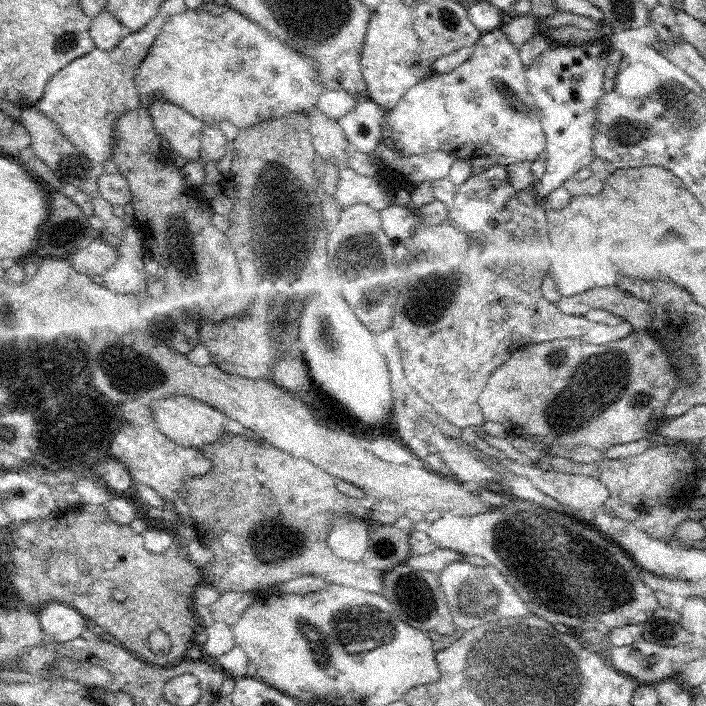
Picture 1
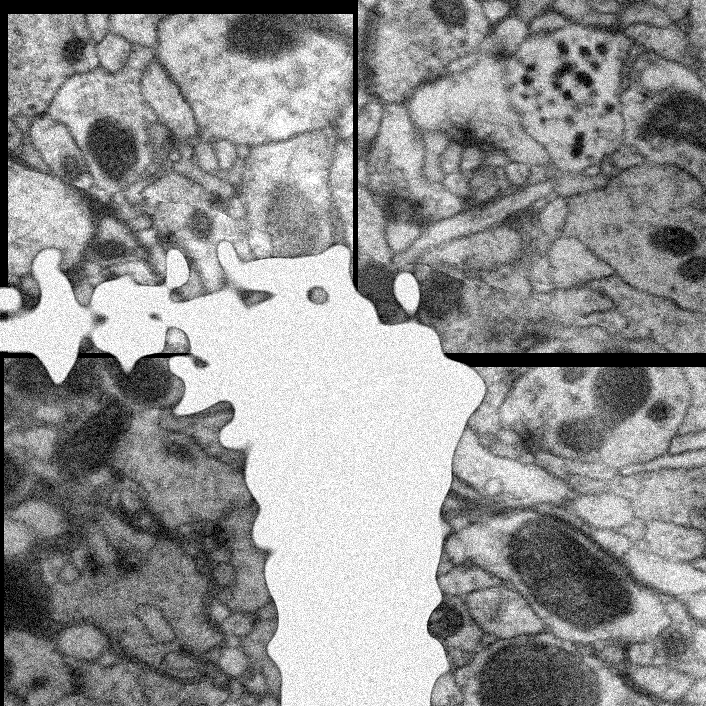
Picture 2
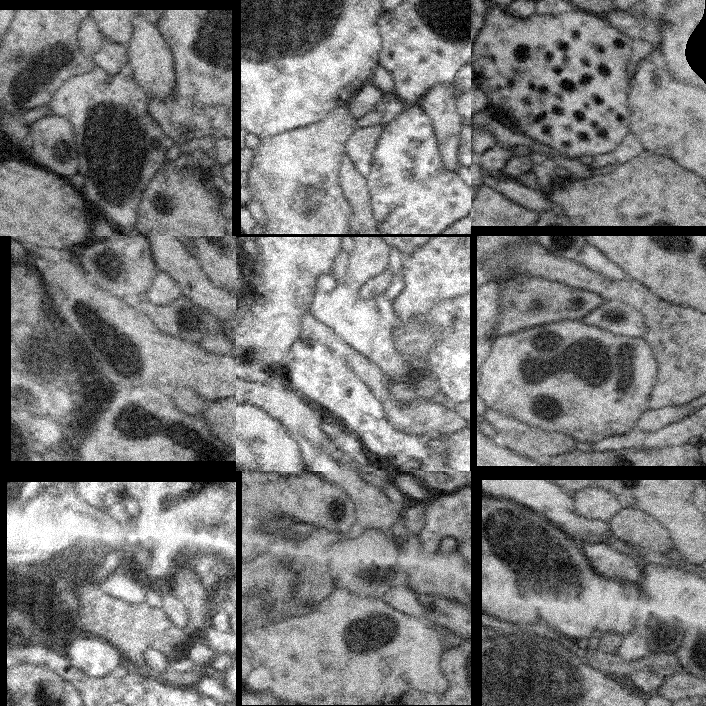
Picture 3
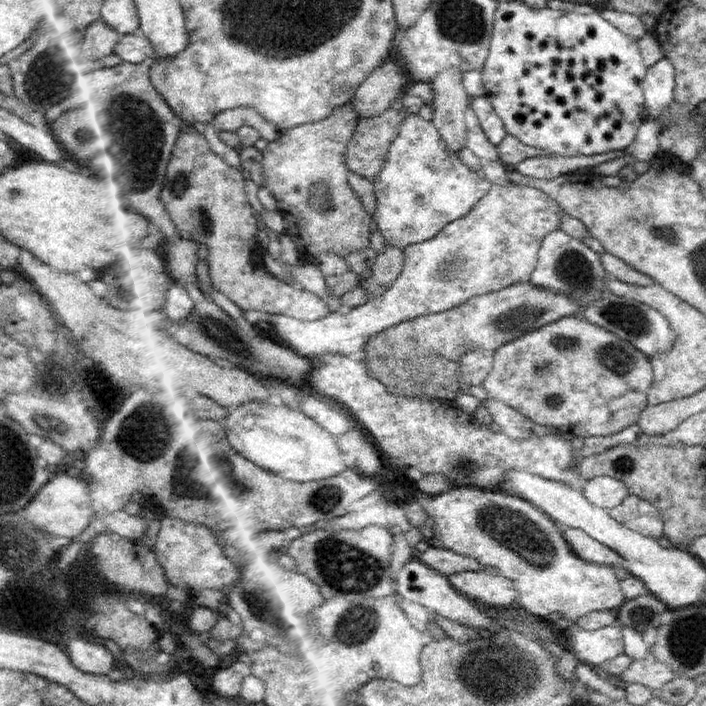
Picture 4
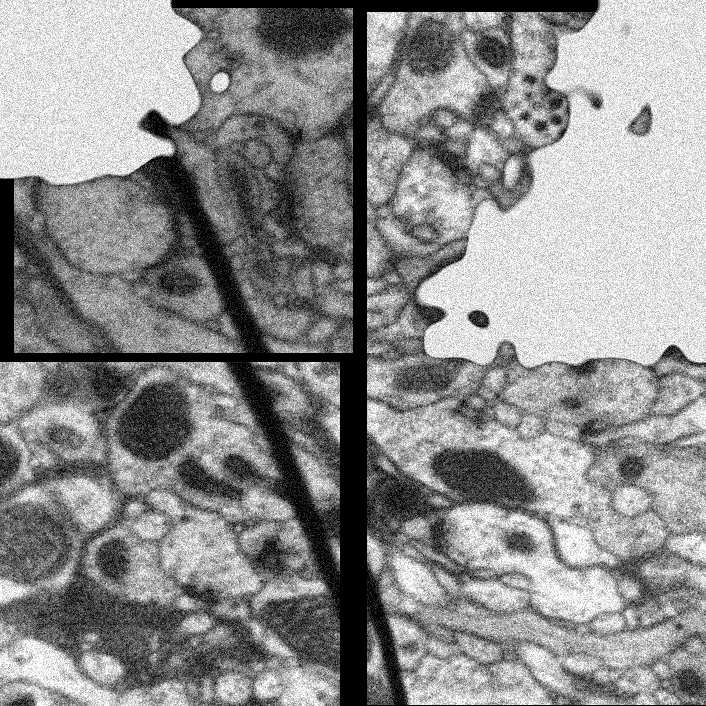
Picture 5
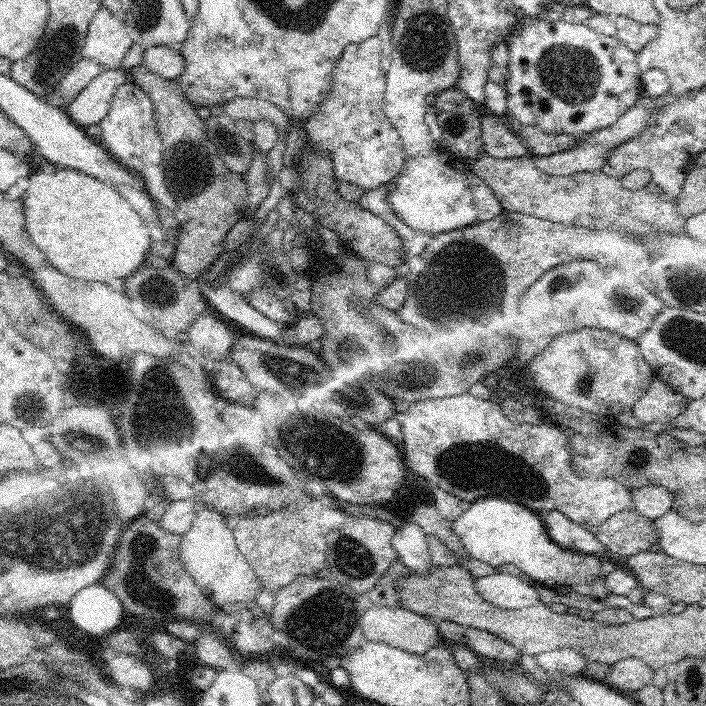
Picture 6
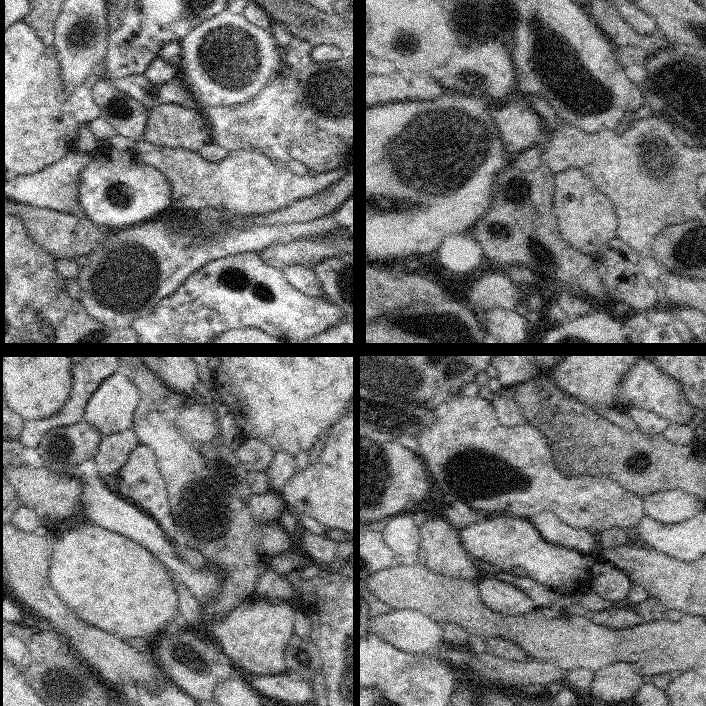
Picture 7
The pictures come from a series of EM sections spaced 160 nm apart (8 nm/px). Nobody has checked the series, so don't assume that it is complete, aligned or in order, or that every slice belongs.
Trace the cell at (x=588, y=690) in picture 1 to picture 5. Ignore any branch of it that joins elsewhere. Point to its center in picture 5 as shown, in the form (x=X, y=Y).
(x=454, y=695)

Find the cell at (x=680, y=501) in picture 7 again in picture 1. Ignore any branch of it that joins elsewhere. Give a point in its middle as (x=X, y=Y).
(x=581, y=492)

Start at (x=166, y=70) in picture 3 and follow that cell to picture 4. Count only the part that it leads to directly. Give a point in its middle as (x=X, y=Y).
(x=164, y=24)

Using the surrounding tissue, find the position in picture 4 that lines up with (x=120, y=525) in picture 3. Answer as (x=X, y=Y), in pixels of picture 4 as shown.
(x=124, y=516)

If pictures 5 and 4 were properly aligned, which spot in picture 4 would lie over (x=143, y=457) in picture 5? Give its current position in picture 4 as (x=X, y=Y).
(x=145, y=458)

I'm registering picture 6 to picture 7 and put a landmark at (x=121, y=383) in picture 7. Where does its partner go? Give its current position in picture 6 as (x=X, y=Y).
(x=111, y=29)

